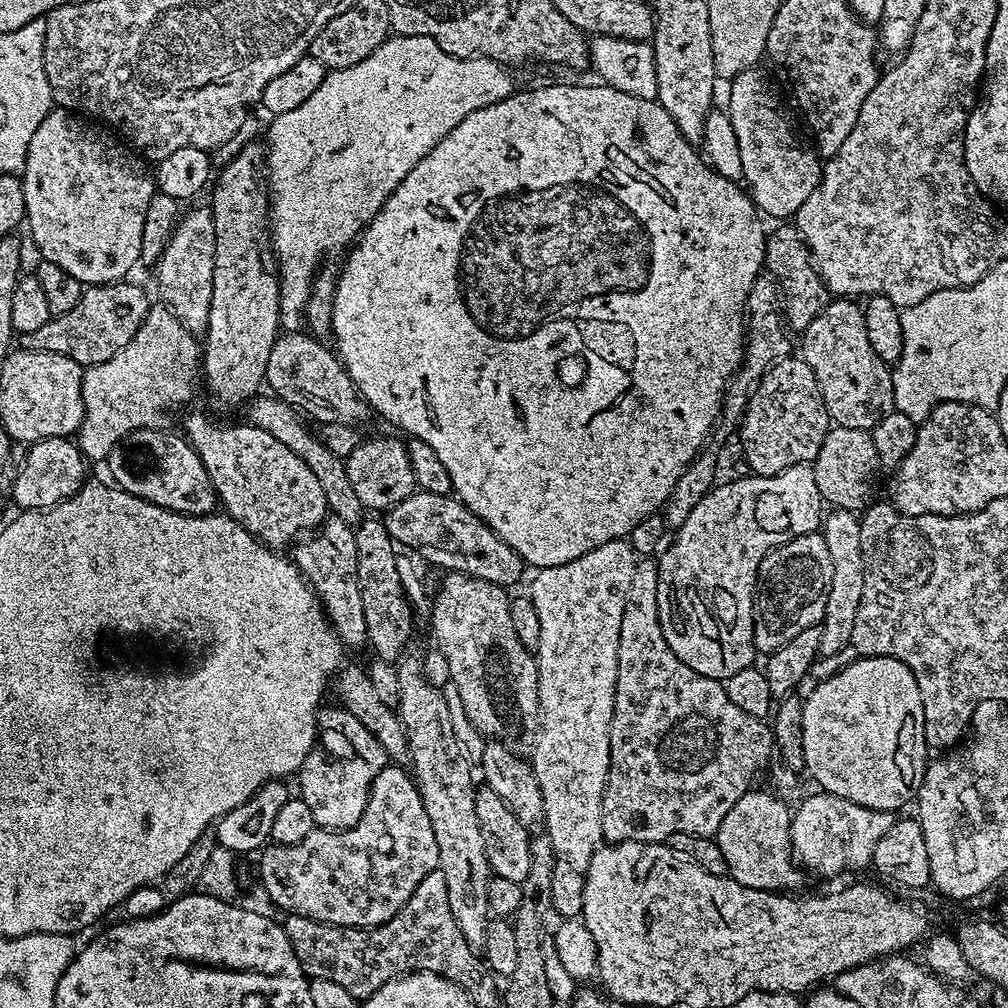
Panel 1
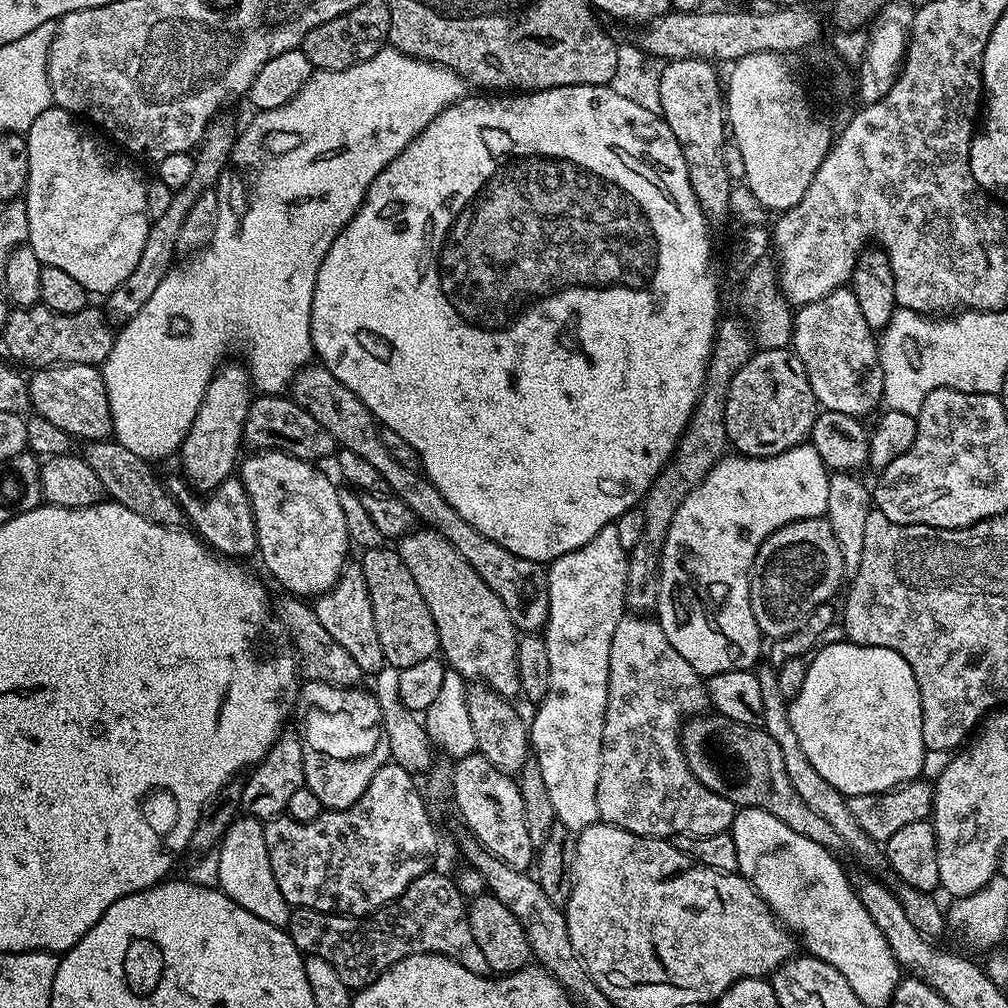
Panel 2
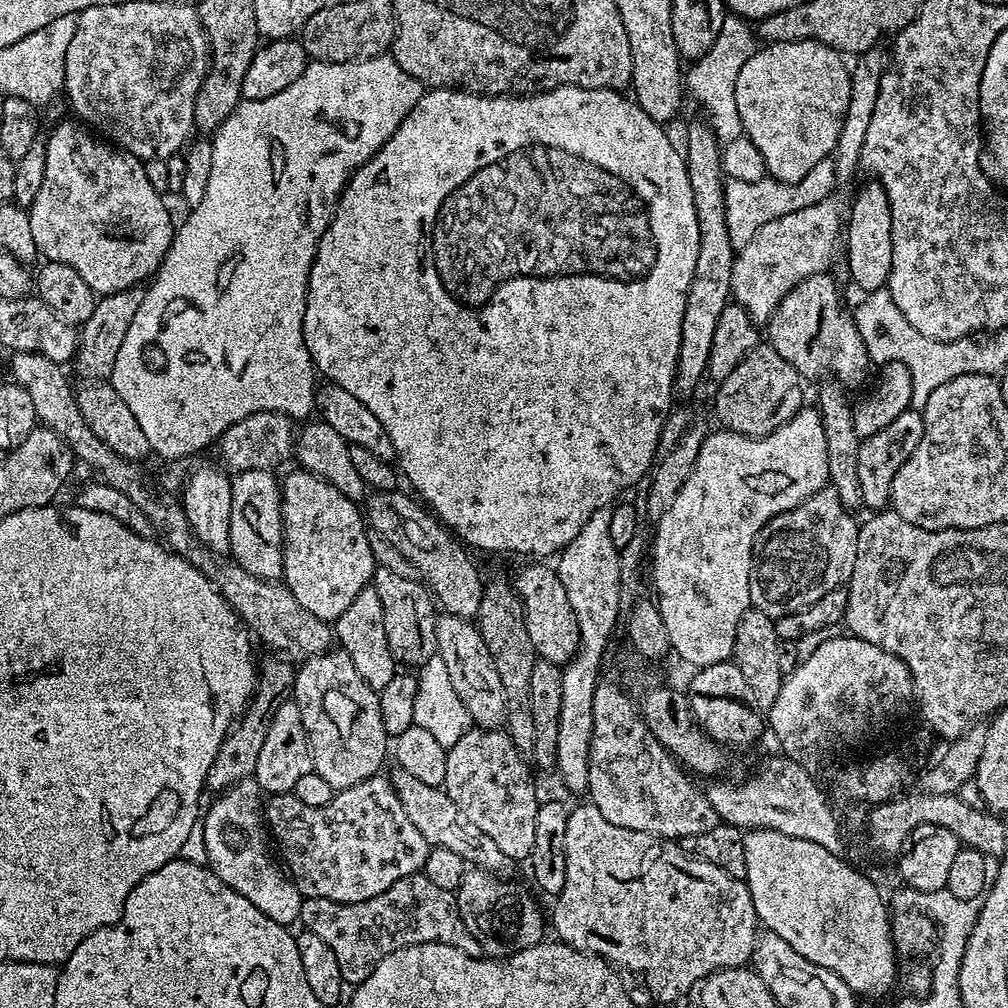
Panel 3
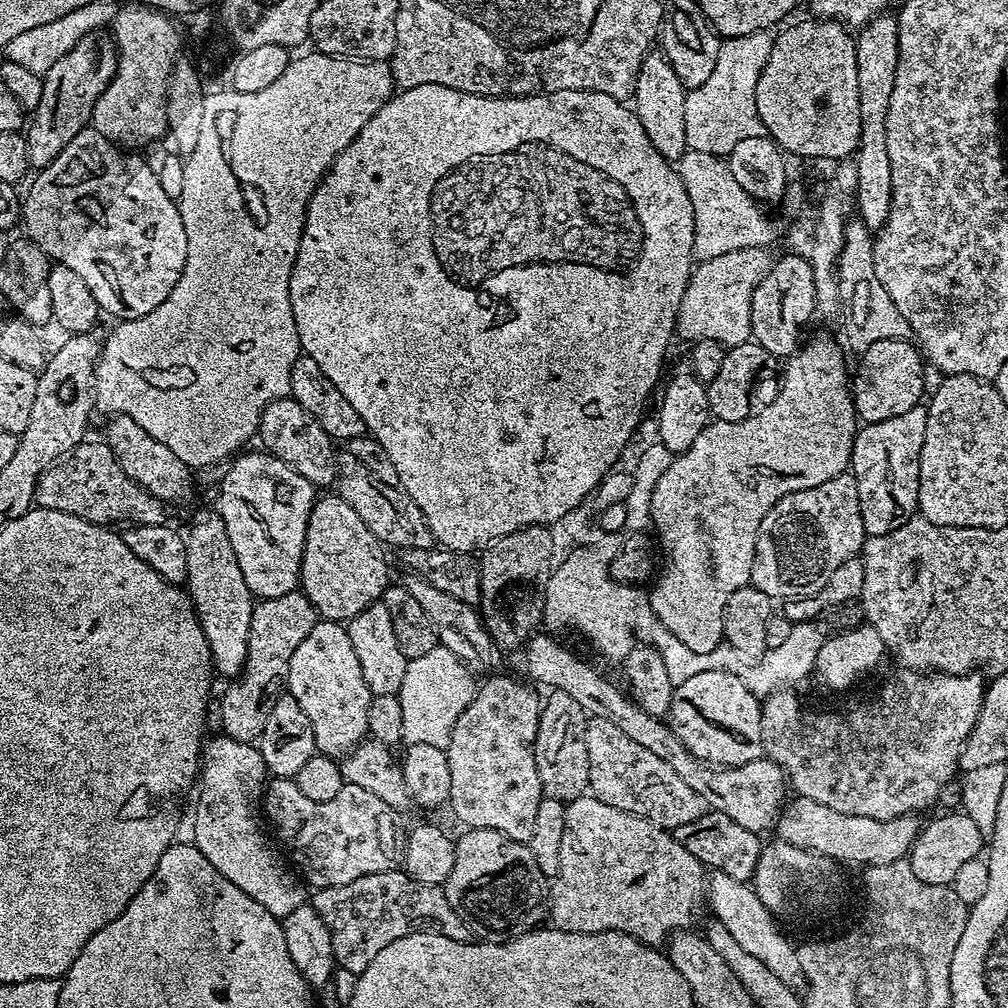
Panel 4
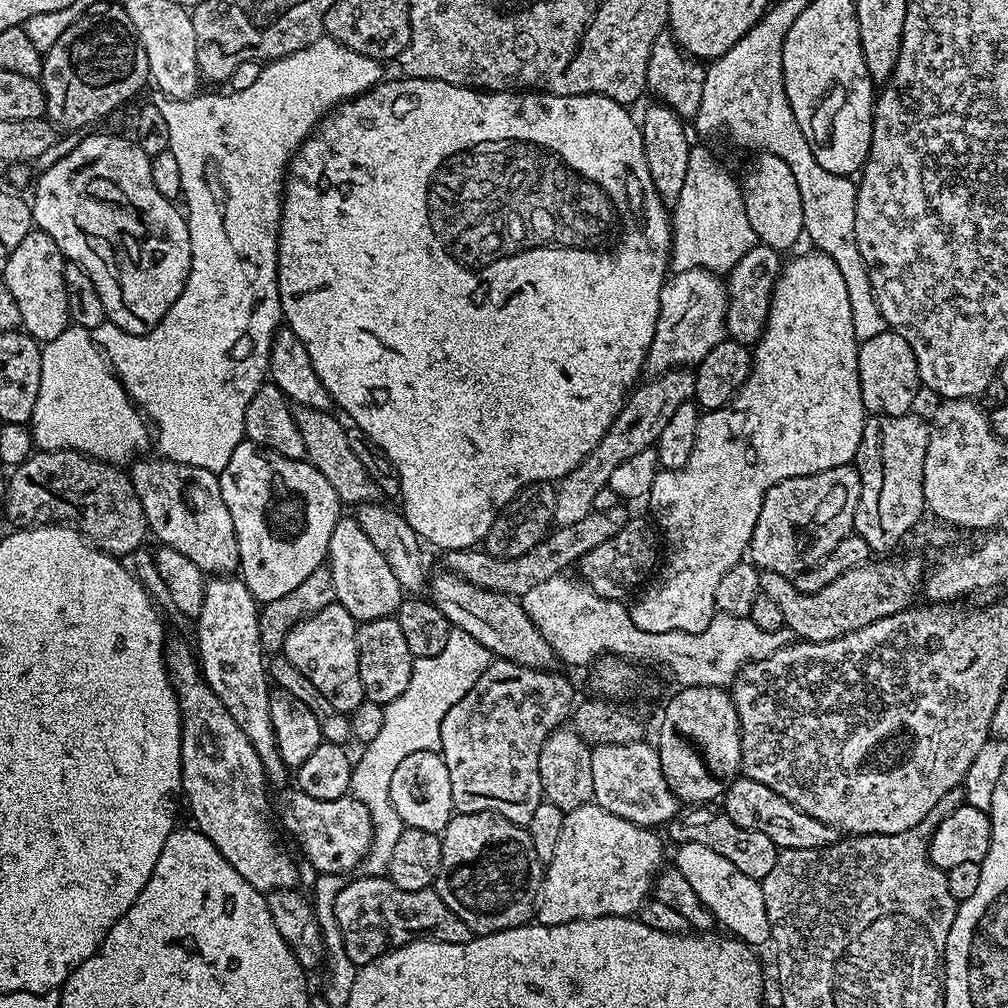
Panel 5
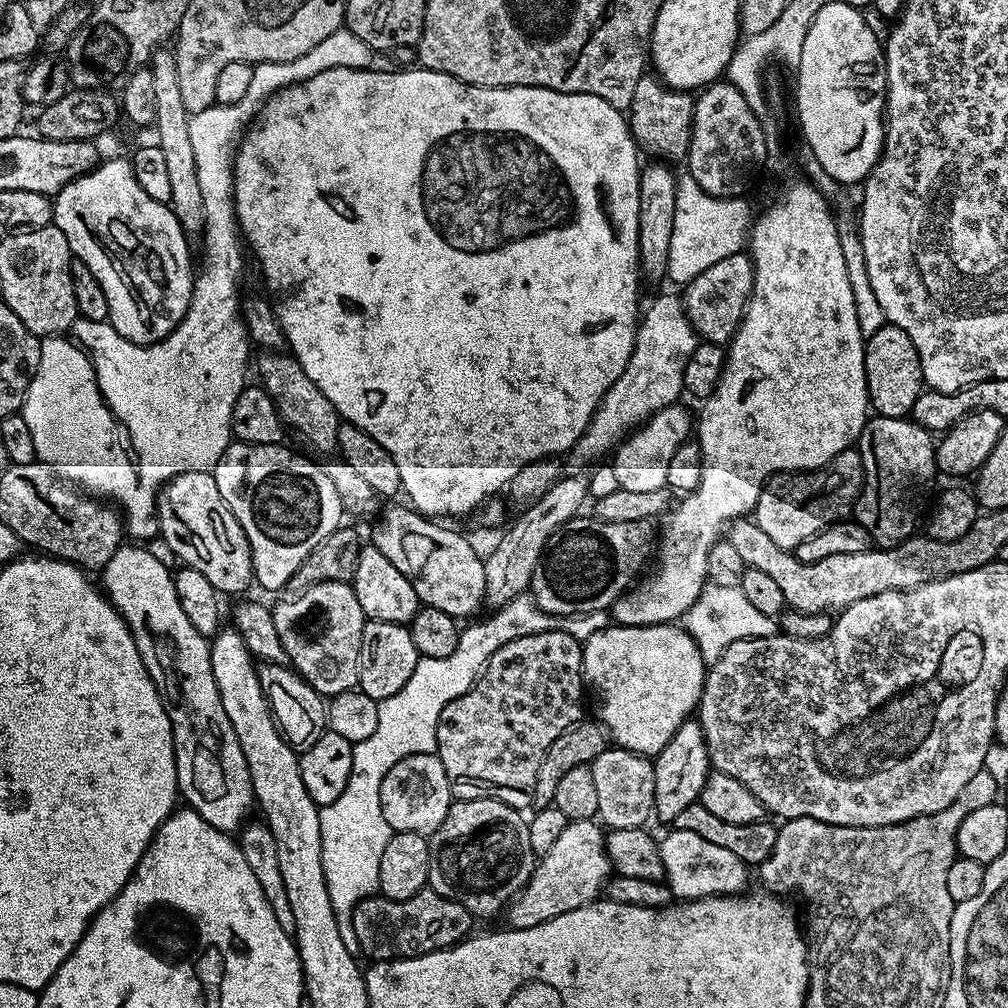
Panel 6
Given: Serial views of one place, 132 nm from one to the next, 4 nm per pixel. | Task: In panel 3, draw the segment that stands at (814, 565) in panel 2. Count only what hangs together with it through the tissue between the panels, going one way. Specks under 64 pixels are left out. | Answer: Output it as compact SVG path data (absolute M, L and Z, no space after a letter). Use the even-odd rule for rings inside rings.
M830 486L820 488L798 506L770 518L752 551L750 605L770 617L802 610L822 594L847 585L858 550L858 520Z

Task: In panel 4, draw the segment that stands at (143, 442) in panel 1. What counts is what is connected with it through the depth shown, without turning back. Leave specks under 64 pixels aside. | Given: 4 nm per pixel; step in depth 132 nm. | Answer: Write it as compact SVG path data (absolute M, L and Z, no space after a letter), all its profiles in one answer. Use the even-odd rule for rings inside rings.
M263 450L247 452L227 465L228 473L220 480L218 511L253 597L282 598L282 594L297 591L300 582L306 532L318 489L282 458Z

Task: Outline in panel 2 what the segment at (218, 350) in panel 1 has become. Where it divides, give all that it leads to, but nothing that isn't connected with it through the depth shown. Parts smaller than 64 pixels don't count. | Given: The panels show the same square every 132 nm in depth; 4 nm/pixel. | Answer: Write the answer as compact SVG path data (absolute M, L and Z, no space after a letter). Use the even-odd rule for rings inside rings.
M221 363L212 375L210 386L206 386L206 394L202 398L202 406L198 406L198 414L194 414L194 422L178 453L178 461L184 467L182 472L189 485L204 494L217 488L237 471L242 456L240 448L242 449L246 414L254 399L247 367L243 363L228 363Z

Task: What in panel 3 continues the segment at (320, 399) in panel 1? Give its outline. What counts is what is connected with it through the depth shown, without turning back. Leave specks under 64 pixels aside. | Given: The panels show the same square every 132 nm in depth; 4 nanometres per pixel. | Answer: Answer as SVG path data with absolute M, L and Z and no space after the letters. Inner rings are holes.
M528 562L524 569L521 570L520 573L517 574L516 580L514 579L514 587L516 589L517 596L520 597L520 605L524 607L524 617L526 618L526 630L530 633L530 642L534 642L534 650L536 651L537 657L541 660L545 660L546 662L554 662L555 664L559 664L561 666L568 664L574 657L576 656L576 652L580 649L580 627L578 626L578 622L576 621L576 615L574 614L574 610L570 606L570 598L566 598L566 586L562 586L562 582L560 581L560 575L556 573L555 567L549 566L547 568L547 563L544 562Z

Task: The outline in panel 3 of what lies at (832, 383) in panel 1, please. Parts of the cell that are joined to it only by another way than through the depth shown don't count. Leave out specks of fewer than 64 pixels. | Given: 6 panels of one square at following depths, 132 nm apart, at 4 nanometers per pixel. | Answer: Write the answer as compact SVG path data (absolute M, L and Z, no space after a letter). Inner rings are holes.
M827 271L814 274L794 286L786 298L774 310L766 325L767 343L801 378L808 376L816 380L819 376L828 376L833 372L835 379L845 389L856 388L864 380L870 369L870 361L866 354L866 346L862 336L858 334L853 313L844 309L840 301L840 288L835 284Z

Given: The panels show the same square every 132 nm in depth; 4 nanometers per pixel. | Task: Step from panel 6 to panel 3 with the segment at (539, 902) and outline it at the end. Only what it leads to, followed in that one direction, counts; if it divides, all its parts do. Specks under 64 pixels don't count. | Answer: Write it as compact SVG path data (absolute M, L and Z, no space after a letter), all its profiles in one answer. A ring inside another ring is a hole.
M584 802L569 811L566 822L566 886L562 886L562 890L554 897L553 904L556 905L552 908L552 916L550 912L550 928L560 935L557 937L563 943L577 948L579 952L601 956L609 964L625 973L637 972L644 979L649 994L660 1004L672 1004L675 1000L682 999L691 988L693 991L701 980L718 970L745 967L751 961L758 939L758 921L754 902L750 898L750 890L744 880L736 880L733 876L727 876L725 872L718 870L718 866L699 860L697 856L689 856L687 852L680 849L676 840L646 834L642 830L626 830L626 826L614 826L614 822L606 822L606 818L602 818L602 810L598 810L590 802Z

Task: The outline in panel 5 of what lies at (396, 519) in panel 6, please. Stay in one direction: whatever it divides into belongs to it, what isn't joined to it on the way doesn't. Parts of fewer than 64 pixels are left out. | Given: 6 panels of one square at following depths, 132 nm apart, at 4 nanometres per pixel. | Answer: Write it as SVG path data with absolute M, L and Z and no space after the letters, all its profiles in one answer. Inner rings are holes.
M440 570L436 577L430 580L430 599L432 605L450 621L453 628L460 628L474 642L482 642L482 646L493 657L510 660L527 668L543 668L545 670L557 663L556 651L542 638L542 634L532 622L532 617L524 611L524 605L519 599L503 596L500 592L491 592L485 588L466 582L461 576L455 576L447 570Z

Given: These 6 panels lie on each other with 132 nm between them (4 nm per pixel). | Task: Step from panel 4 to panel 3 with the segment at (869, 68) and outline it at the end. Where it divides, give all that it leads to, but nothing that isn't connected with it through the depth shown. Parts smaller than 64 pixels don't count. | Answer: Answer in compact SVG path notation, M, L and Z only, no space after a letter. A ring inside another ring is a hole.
M868 178L868 181L865 182L864 185L861 186L860 189L856 192L856 197L852 200L852 209L848 212L848 229L845 230L844 236L842 232L842 246L844 242L844 256L843 259L846 261L848 265L848 275L847 279L849 281L853 280L854 283L857 284L858 287L861 288L861 293L867 294L870 292L877 292L879 288L885 287L888 283L888 275L890 274L890 270L892 269L892 259L894 258L894 238L892 237L892 211L890 210L890 198L886 194L884 187L880 185L880 181L875 178Z

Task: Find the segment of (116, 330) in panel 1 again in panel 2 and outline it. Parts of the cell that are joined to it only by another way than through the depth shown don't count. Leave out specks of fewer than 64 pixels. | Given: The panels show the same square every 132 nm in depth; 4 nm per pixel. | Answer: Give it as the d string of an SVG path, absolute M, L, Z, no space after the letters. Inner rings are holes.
M43 306L13 307L2 322L4 348L9 353L4 352L17 365L29 364L29 369L32 370L50 368L54 364L103 365L112 349L114 328L111 328L113 325L109 317L101 309L100 312L95 306L83 308L74 314L58 314Z

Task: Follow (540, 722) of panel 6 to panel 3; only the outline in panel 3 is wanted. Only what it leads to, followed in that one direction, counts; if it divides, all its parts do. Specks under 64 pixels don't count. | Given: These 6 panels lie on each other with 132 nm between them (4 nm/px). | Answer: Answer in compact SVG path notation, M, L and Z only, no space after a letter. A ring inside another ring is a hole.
M472 726L469 727L467 732L464 732L462 734L462 738L458 738L458 742L454 742L454 746L452 748L448 749L448 757L446 758L446 778L444 779L444 783L442 785L444 791L448 793L449 798L451 798L451 800L453 800L453 802L456 803L456 805L458 806L458 810L462 810L462 814L466 814L466 818L470 818L470 822L474 822L474 826L478 826L478 830L482 830L483 832L485 832L485 834L488 835L496 845L498 845L498 850L502 850L502 854L506 854L507 856L509 856L513 862L520 862L520 860L527 861L532 855L532 847L534 846L534 814L536 813L538 797L536 797L536 784L534 781L532 781L533 769L530 767L530 764L530 769L528 769L528 764L524 760L527 759L525 759L525 757L514 746L514 742L511 740L511 738L508 737L507 731L501 730L500 728L480 728L477 726Z

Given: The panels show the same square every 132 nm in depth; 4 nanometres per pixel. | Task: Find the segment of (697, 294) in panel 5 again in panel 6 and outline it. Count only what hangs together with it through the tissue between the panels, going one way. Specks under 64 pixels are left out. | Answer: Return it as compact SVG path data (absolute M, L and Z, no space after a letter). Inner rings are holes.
M679 295L660 296L649 308L647 305L643 309L640 323L636 326L636 341L634 350L630 354L630 362L626 362L626 370L622 370L618 382L614 382L614 386L610 386L610 390L600 399L592 421L573 446L570 459L576 464L588 464L587 466L603 461L638 425L664 407L675 405L680 400L679 396L682 396L684 392L686 362L690 359L690 354L694 354L697 343L696 331L692 329L692 323L688 321L684 301Z

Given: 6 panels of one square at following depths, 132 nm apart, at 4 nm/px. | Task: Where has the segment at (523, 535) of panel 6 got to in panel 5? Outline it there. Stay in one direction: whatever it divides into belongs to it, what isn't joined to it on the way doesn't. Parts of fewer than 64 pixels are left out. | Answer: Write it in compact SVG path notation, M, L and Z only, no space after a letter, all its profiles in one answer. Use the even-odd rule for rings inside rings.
M677 369L652 376L648 380L646 384L633 387L628 399L620 407L620 413L612 419L610 430L602 442L598 442L598 446L594 446L594 450L590 450L590 454L586 454L586 458L582 458L582 462L555 485L554 521L557 525L579 522L581 518L586 518L586 514L593 511L592 503L598 490L608 487L614 470L636 454L651 449L660 436L662 418L674 414L678 406L689 403L695 397L695 371Z

